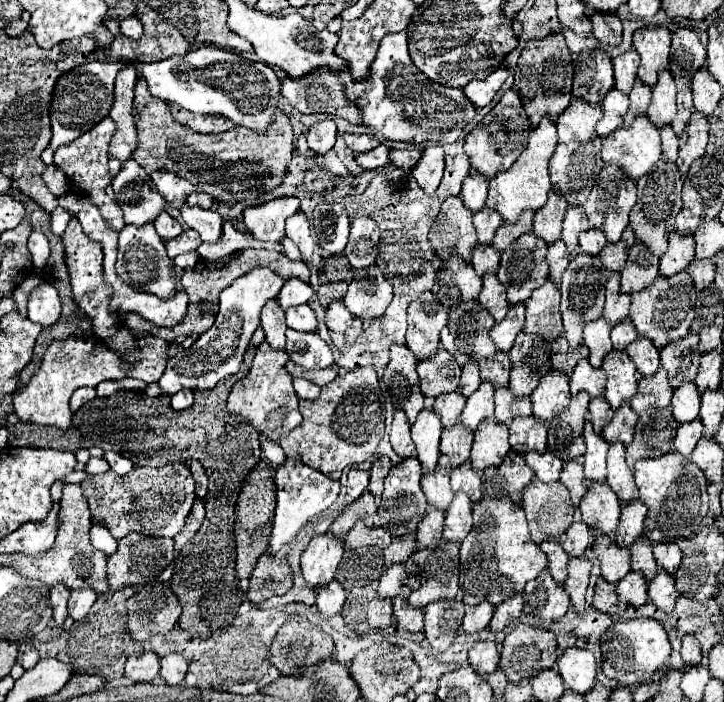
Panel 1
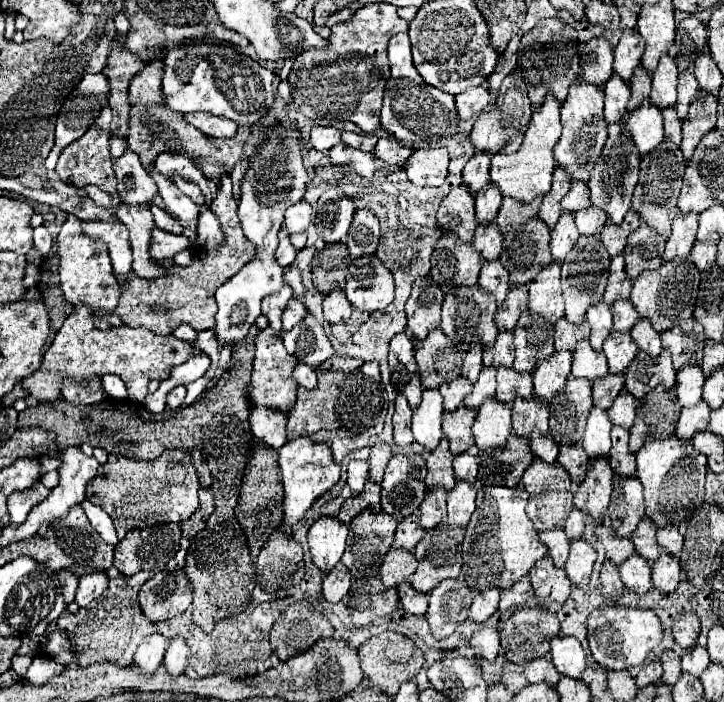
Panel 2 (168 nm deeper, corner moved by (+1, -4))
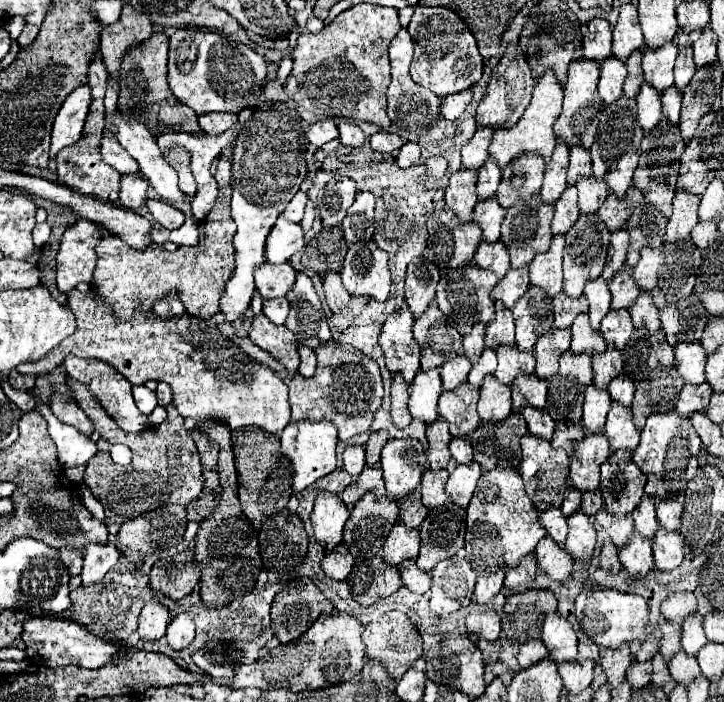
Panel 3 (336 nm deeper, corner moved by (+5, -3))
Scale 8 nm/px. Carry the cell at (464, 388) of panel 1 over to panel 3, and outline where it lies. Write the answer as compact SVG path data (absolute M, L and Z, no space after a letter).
M482 322L474 324L472 332L470 332L470 334L466 334L466 336L464 336L464 340L462 340L464 354L470 358L470 362L472 362L472 364L480 358L482 350L486 348L486 346L484 346L484 328L486 328L486 324L482 324Z

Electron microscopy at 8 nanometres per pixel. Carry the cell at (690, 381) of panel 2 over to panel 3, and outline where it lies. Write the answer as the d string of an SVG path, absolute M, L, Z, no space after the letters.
M678 342L676 344L676 366L686 382L700 384L704 380L706 352L700 342Z

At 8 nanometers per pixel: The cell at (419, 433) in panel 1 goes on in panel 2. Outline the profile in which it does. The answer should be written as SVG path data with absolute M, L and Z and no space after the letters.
M424 389L422 403L412 415L412 433L414 441L422 445L426 453L434 451L442 439L442 429L440 429L442 413L444 407L438 389Z

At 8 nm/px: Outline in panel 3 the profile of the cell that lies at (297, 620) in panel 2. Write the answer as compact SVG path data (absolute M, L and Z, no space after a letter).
M312 582L284 590L272 602L272 632L282 644L288 644L306 632L320 614L330 616L332 610L332 602Z

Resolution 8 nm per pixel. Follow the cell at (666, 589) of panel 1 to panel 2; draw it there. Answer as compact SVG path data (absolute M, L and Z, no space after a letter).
M662 553L652 563L652 583L654 583L654 589L658 589L662 593L672 593L680 583L678 557Z

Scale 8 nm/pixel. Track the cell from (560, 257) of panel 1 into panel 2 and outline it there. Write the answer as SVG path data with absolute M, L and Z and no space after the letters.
M562 213L560 221L552 229L552 241L550 241L550 251L552 251L552 261L562 263L568 255L568 251L574 247L578 241L580 233L574 225L574 217L570 213Z

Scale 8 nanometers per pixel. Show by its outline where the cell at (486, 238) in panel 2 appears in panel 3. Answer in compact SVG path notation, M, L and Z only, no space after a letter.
M494 196L490 200L480 200L472 212L472 220L482 228L484 238L488 242L496 242L500 238L500 224L504 220L506 210L498 206L498 200Z

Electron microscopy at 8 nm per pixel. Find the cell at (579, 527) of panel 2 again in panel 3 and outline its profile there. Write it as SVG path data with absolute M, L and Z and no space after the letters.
M568 488L564 494L564 502L562 502L562 512L566 516L570 516L572 512L576 512L580 508L580 500L582 500L582 492L578 492L576 488Z

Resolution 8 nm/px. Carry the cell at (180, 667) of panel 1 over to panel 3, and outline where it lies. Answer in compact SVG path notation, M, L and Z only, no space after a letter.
M180 612L178 616L174 616L168 624L166 638L174 650L186 648L194 640L194 620L190 618L190 614Z

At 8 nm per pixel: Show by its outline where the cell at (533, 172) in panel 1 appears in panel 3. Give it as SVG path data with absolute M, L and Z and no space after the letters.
M546 70L534 86L534 94L532 100L528 104L528 108L524 110L522 118L512 126L512 128L496 128L494 136L490 140L490 156L498 160L500 168L504 170L510 160L522 152L540 152L544 156L544 160L548 162L552 156L552 150L556 146L556 136L554 136L554 122L560 116L560 106L562 106L562 98L564 98L564 88L558 82L558 78L554 76L554 70Z

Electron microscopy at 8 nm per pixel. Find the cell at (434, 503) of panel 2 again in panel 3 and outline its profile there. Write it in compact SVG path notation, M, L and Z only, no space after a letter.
M426 470L422 474L422 486L420 486L420 494L422 494L422 502L426 508L436 508L442 506L446 502L446 490L444 484L448 480L448 470Z

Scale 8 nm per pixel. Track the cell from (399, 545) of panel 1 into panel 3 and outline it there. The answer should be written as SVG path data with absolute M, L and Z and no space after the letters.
M418 490L410 492L410 496L406 496L406 500L398 500L398 504L400 504L398 520L402 520L406 526L418 528L428 514L426 506L422 504L422 496L418 496Z

